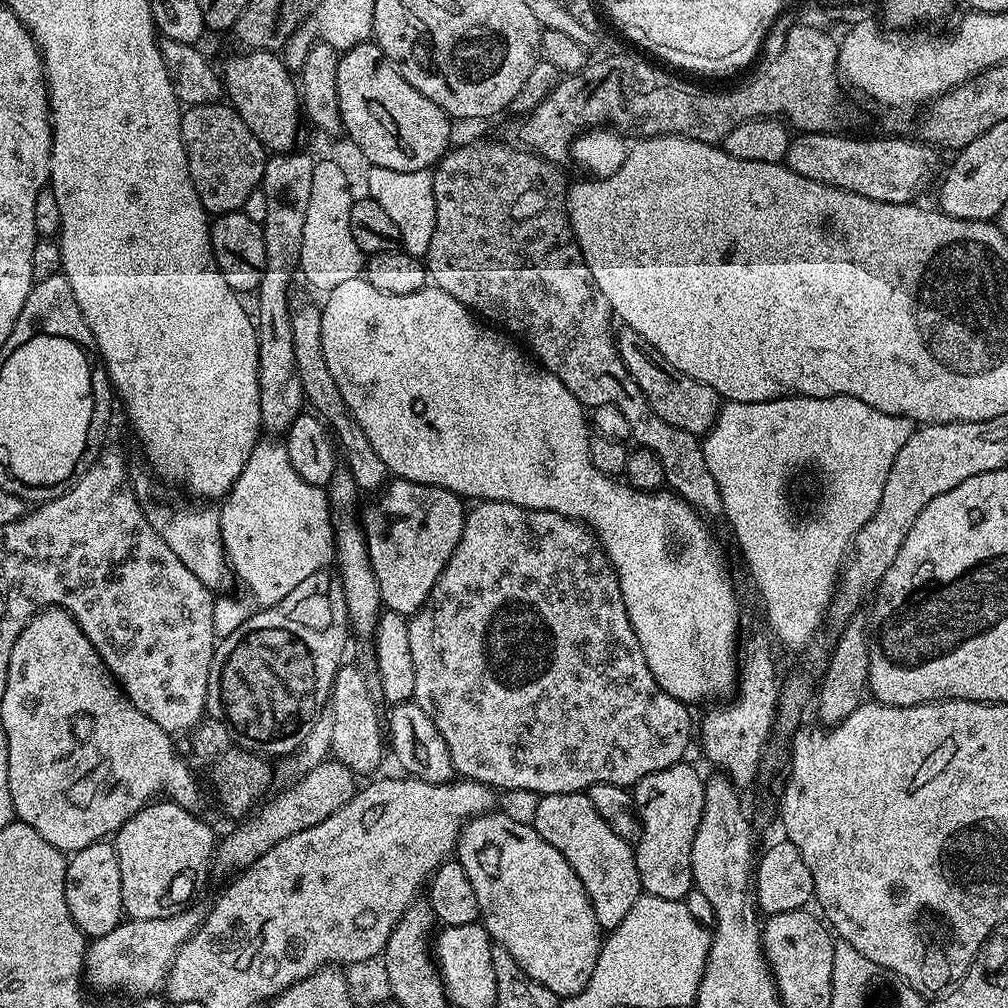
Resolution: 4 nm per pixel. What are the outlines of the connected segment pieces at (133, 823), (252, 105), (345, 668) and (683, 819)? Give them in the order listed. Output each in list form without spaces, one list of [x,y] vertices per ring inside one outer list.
[[[164,798],[139,808],[114,833],[118,870],[122,870],[124,912],[133,920],[162,919],[185,907],[184,896],[192,896],[208,880],[214,868],[218,836],[190,808]]]
[[[244,50],[241,53],[241,56],[230,57],[222,67],[227,103],[235,108],[242,122],[250,126],[254,138],[258,138],[269,153],[293,151],[300,136],[300,120],[302,124],[302,99],[293,73],[276,52]]]
[[[352,662],[341,664],[332,683],[330,697],[334,706],[334,742],[331,755],[360,778],[376,774],[371,772],[379,770],[384,752],[386,756],[386,734],[382,729],[382,712],[380,716],[376,709],[376,700],[370,686],[366,686],[366,678],[362,678],[362,670],[358,670]]]
[[[678,763],[670,766],[666,770],[658,770],[654,774],[650,774],[646,778],[642,778],[634,785],[634,799],[636,802],[636,810],[640,814],[640,825],[642,826],[642,834],[639,840],[635,841],[634,851],[636,853],[636,865],[638,866],[638,874],[640,875],[640,887],[645,893],[654,898],[666,898],[667,900],[683,900],[687,892],[693,891],[692,883],[692,851],[694,850],[694,834],[698,834],[698,822],[702,822],[702,806],[704,805],[704,781],[703,775],[696,773],[697,769],[690,764]]]

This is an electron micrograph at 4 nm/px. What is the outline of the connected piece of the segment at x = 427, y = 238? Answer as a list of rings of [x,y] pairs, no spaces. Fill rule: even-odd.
[[[371,165],[368,174],[369,197],[379,202],[386,214],[393,219],[400,234],[403,251],[412,256],[425,257],[434,234],[437,210],[434,206],[433,178],[431,173],[422,171],[396,171]]]

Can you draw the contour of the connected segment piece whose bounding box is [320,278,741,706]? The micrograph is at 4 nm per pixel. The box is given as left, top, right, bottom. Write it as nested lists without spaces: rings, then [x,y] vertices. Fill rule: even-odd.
[[[357,278],[350,282],[342,282],[342,286],[334,286],[334,290],[327,293],[325,300],[328,301],[323,301],[320,317],[322,318],[322,350],[326,358],[326,366],[330,374],[334,374],[334,382],[338,382],[338,390],[342,390],[342,398],[346,398],[346,406],[350,406],[358,426],[366,430],[366,438],[370,438],[370,446],[378,450],[378,458],[386,462],[388,471],[393,477],[445,488],[458,493],[461,498],[473,496],[473,501],[476,502],[501,500],[510,502],[514,506],[562,514],[569,516],[571,520],[580,521],[581,524],[587,524],[595,532],[600,547],[608,555],[608,561],[612,563],[612,568],[620,580],[626,614],[634,626],[634,634],[638,634],[642,654],[646,654],[646,666],[650,666],[650,674],[654,674],[658,686],[662,686],[666,694],[678,698],[689,706],[700,704],[711,696],[728,698],[733,695],[738,675],[740,604],[736,601],[736,588],[728,577],[728,564],[724,561],[724,552],[720,549],[719,542],[712,537],[711,530],[704,525],[706,520],[701,513],[691,508],[682,497],[671,490],[641,492],[639,488],[632,488],[627,482],[621,482],[615,476],[602,474],[602,470],[598,470],[594,462],[590,462],[588,445],[590,424],[586,419],[584,405],[578,402],[578,398],[574,398],[574,394],[570,394],[570,390],[566,390],[564,383],[554,373],[525,355],[507,335],[501,334],[495,327],[477,319],[471,310],[462,306],[462,302],[458,302],[458,298],[450,298],[446,290],[425,286],[414,294],[386,294],[370,286],[368,280]]]

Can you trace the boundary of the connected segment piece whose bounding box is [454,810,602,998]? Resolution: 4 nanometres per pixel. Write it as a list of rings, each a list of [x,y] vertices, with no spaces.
[[[501,810],[469,820],[460,831],[454,856],[474,885],[480,920],[493,941],[510,950],[510,958],[514,958],[534,982],[542,982],[546,990],[554,990],[556,996],[563,998],[582,991],[586,982],[590,982],[590,974],[594,974],[598,962],[602,929],[594,914],[594,906],[570,862],[566,862],[566,858],[562,858],[562,854],[558,854],[558,850],[554,850],[554,846],[550,846],[550,842],[546,842],[532,825],[514,822],[514,818],[506,818]]]

